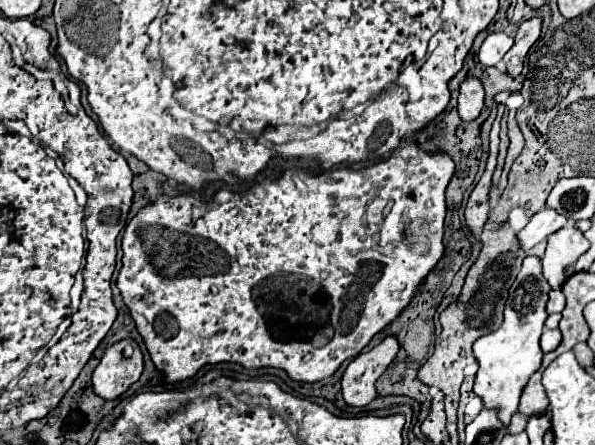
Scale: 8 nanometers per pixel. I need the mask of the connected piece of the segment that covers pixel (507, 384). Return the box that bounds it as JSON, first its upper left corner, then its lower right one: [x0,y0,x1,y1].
[473,257,551,425]

